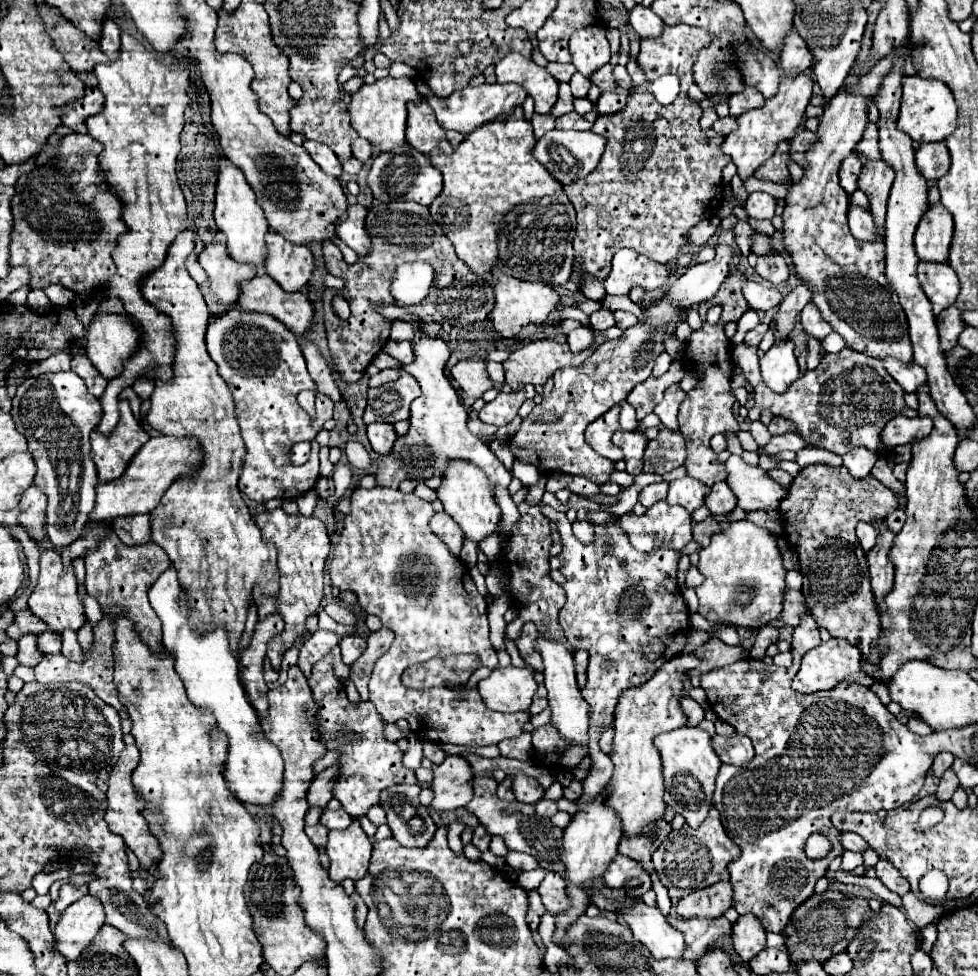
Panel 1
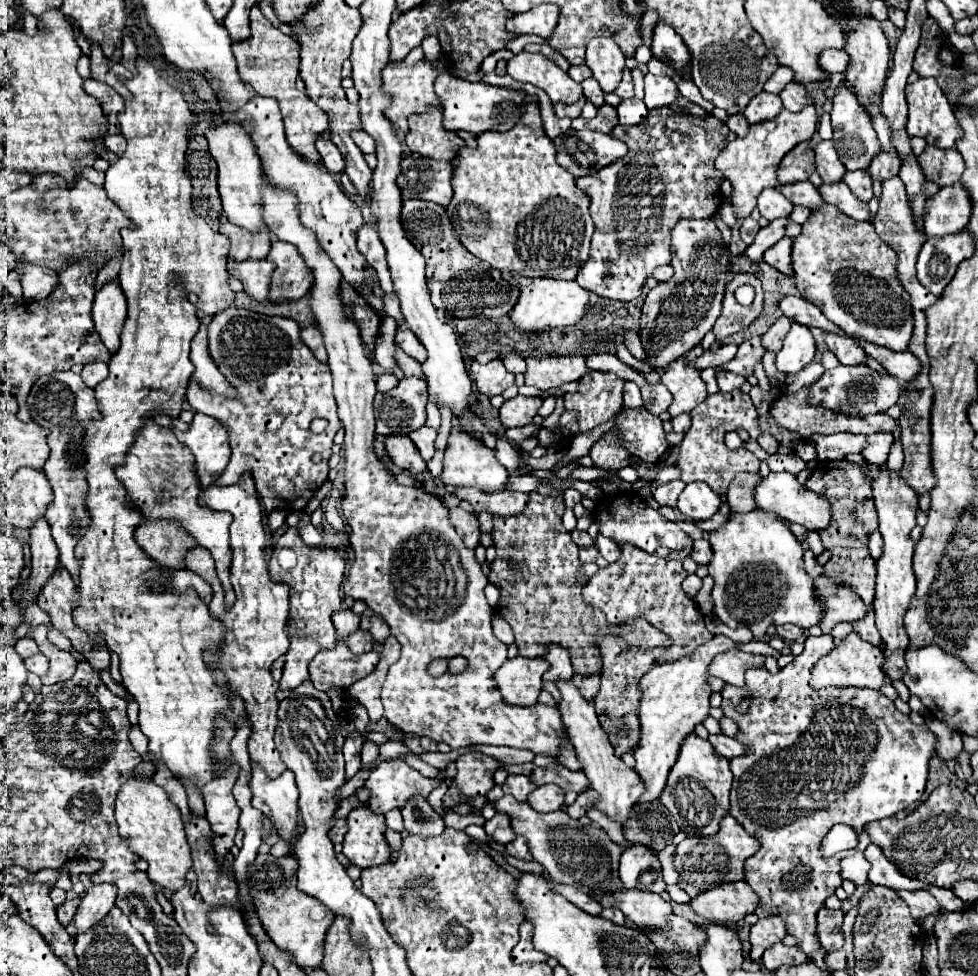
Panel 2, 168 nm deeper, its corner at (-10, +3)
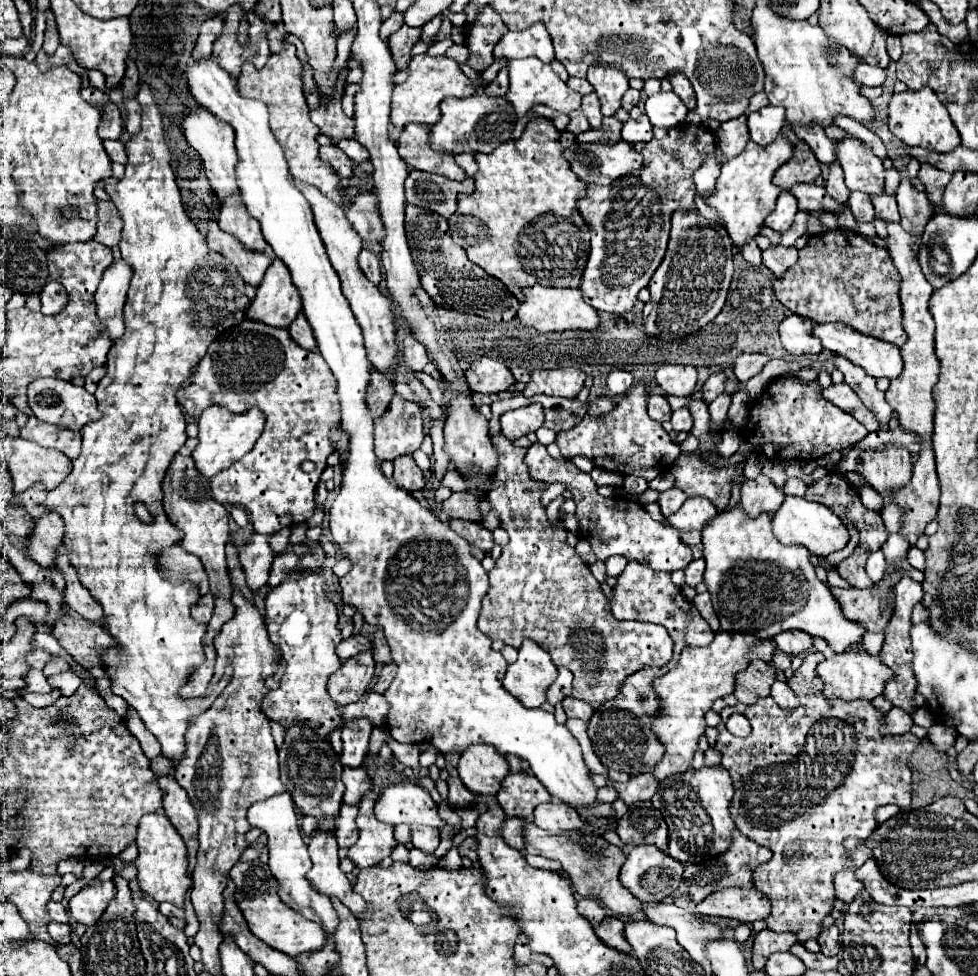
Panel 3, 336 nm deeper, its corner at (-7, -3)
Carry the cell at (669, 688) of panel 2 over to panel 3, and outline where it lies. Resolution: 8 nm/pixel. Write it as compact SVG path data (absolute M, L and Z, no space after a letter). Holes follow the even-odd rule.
M715 632L715 640L709 646L703 646L703 648L687 646L677 666L653 680L653 690L659 696L661 708L659 708L659 714L655 714L653 718L651 732L657 734L659 742L665 748L661 762L655 764L655 768L651 770L657 782L661 782L671 774L685 772L689 768L693 754L697 750L697 742L705 732L703 716L707 710L711 710L713 700L723 698L725 694L731 694L735 686L735 674L747 668L747 664L755 658L769 662L773 656L773 650L775 650L775 644L771 640L757 644L755 638L749 634Z

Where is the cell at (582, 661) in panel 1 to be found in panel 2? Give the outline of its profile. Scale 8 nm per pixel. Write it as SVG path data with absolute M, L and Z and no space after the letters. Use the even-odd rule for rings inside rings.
M574 674L572 678L572 684L578 688L578 692L582 694L584 700L592 700L596 694L598 694L598 688L600 688L600 676L578 676Z

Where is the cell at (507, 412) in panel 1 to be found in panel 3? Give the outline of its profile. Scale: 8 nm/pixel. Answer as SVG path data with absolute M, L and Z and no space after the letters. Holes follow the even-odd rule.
M539 404L509 410L501 416L501 430L509 440L525 436L527 432L535 432L539 426L543 426L543 408Z

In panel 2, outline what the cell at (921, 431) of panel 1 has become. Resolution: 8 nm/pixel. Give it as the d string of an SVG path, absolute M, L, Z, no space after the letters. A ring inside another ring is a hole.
M802 388L794 394L780 394L772 408L770 408L770 414L772 418L776 420L776 424L780 428L786 428L790 432L796 432L802 440L810 440L814 434L822 434L822 436L828 436L828 434L838 434L838 432L852 432L852 434L874 434L874 432L880 432L882 428L886 428L886 432L894 432L898 428L898 422L892 420L890 416L886 414L874 414L874 416L848 416L848 414L840 414L840 412L832 412L828 408L822 408L822 406L812 406L808 404L808 388Z

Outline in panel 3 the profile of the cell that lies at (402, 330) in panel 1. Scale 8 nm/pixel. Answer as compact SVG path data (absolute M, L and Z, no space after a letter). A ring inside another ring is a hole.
M367 248L361 250L361 254L359 254L359 266L361 266L361 270L365 272L365 276L371 282L375 282L375 284L381 282L381 262L379 262L379 258L371 250L367 250Z

